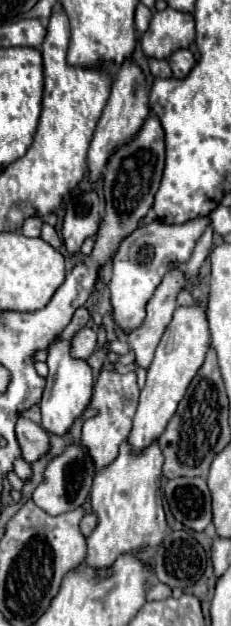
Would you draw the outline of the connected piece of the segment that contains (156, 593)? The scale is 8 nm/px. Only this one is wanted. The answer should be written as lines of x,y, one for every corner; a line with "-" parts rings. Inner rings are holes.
154,583
146,595
148,601
160,601
160,599
168,599
172,595
172,589
166,587
164,583

